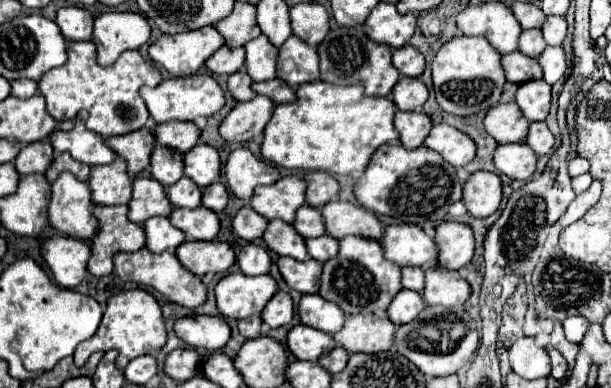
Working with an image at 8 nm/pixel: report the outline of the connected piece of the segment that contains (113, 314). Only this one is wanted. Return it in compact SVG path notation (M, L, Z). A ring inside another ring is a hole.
M146 289L120 291L108 299L108 307L104 311L102 323L100 323L98 331L94 333L94 337L90 337L88 341L82 341L76 347L74 363L78 367L82 367L94 351L118 349L120 355L116 359L116 365L120 369L124 369L134 357L148 355L148 353L154 353L156 349L162 349L166 339L168 339L168 333L166 333L166 325L164 325L164 317L162 317L162 307L156 301L156 297L152 293L148 293Z

